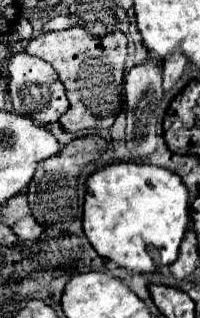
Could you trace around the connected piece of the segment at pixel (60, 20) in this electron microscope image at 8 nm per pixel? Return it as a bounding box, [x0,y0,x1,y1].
[43,16,77,30]

